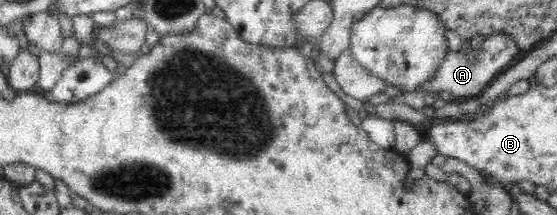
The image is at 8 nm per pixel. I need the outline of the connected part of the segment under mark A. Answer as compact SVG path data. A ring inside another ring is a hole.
M492 32L487 36L476 34L463 40L459 51L446 52L444 61L436 70L435 76L426 83L427 90L448 93L452 97L452 102L462 102L480 96L492 79L510 67L524 53L519 49L514 38L504 32Z

